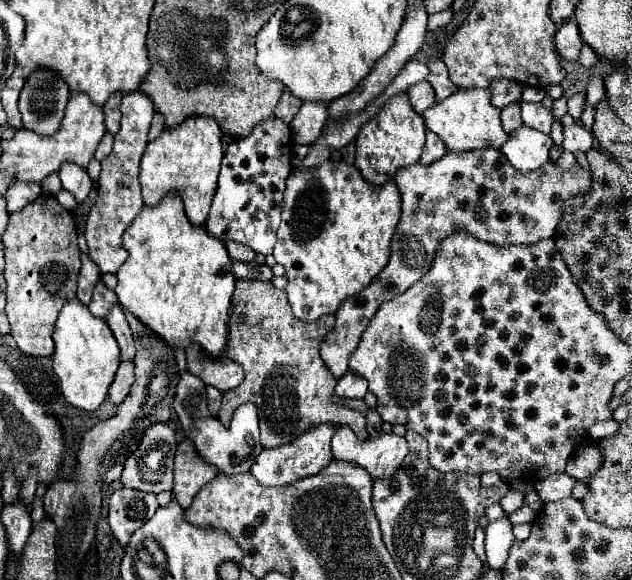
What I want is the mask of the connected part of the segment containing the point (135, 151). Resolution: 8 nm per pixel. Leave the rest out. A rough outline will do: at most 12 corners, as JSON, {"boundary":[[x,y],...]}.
{"boundary":[[123,97],[121,129],[101,161],[85,223],[101,273],[127,259],[121,235],[143,207],[139,161],[155,109]]}

